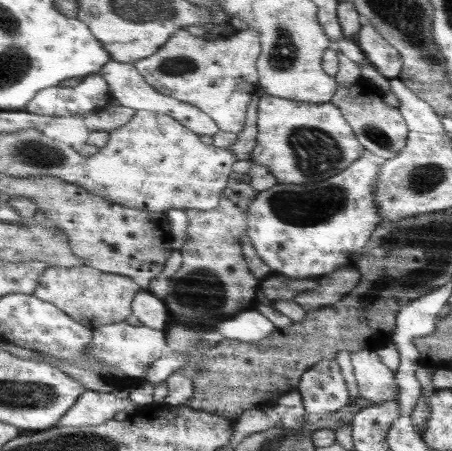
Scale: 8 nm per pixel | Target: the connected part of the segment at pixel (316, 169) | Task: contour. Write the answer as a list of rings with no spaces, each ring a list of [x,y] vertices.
[[[263,88],[256,92],[260,98],[256,120],[258,133],[252,158],[256,164],[267,166],[278,183],[319,183],[340,174],[362,158],[366,148],[357,140],[333,102],[309,104],[267,95]]]

